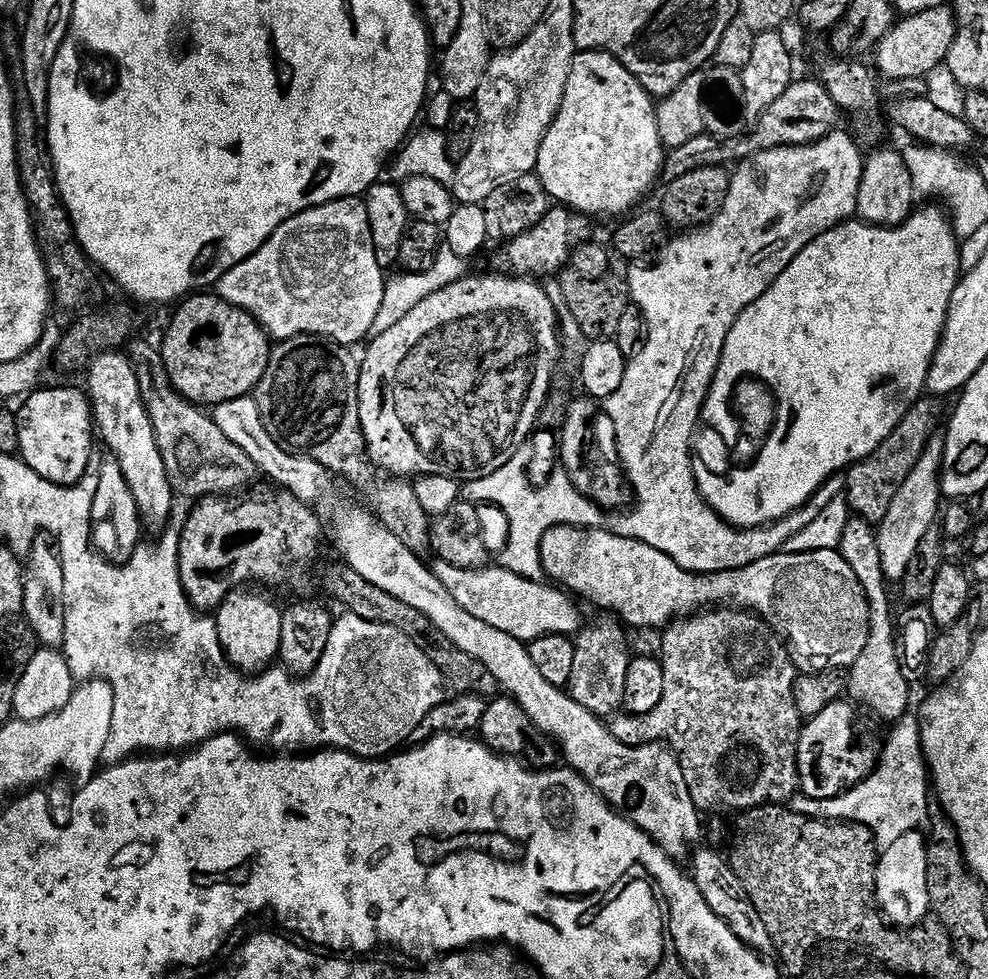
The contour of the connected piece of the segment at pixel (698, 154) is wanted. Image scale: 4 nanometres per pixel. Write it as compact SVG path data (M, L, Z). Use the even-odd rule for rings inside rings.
M819 79L800 80L793 82L782 98L770 105L770 110L762 114L753 123L751 129L738 138L720 140L717 136L707 134L686 142L686 146L678 146L667 153L662 173L665 181L671 182L682 178L682 174L690 174L703 168L723 168L736 166L745 160L750 160L759 152L775 148L801 148L807 144L816 144L825 140L831 132L841 127L842 113L840 107L830 98L830 94Z

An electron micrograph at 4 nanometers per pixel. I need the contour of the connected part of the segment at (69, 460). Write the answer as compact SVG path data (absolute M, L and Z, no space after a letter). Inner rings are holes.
M44 388L33 391L16 412L19 457L34 474L59 485L78 483L94 455L94 417L85 393L76 388Z

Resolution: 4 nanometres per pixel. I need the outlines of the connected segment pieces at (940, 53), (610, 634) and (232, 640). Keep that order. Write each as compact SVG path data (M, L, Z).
M948 6L905 17L893 24L891 30L876 45L875 71L888 80L920 80L947 61L955 33L956 14Z
M612 620L585 627L575 637L574 674L570 674L567 687L578 706L586 706L586 710L601 718L612 718L624 708L626 678L631 666L630 654L623 644L625 625Z
M237 590L230 593L214 612L218 638L226 658L245 674L265 671L279 657L282 642L284 613L281 605L267 600L260 592L252 591L260 590Z

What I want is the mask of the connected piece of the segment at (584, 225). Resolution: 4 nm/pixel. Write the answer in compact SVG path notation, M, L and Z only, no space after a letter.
M563 206L549 207L548 213L526 234L507 241L503 245L504 253L500 256L500 264L505 273L523 276L525 278L544 278L559 273L569 267L573 253L582 244L589 243L592 232L589 217L583 212L577 212Z

